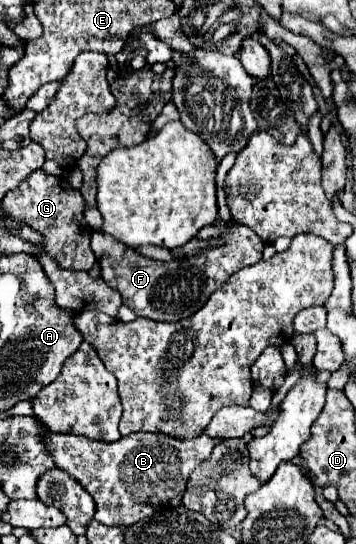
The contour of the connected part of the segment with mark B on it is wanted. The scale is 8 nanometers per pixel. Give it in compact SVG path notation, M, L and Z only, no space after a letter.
M48 431L46 443L56 465L94 497L94 519L108 527L126 527L150 517L150 509L180 505L192 469L204 463L214 449L208 435L176 439L164 433L132 433L116 443L100 443L80 435Z

